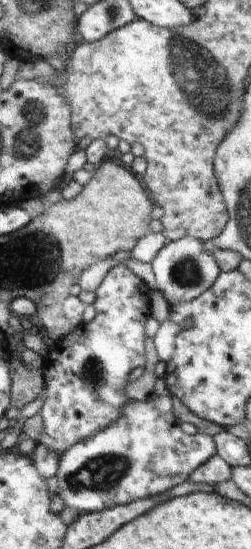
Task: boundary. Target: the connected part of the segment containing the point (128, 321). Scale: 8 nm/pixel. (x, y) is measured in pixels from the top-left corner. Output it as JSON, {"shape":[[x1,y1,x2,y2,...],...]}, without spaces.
{"shape":[[124,263,110,268,95,290,94,319,73,328,70,334,49,347,42,366,46,399,39,411,43,427,37,444,44,443,61,456,78,441,90,439,122,415,122,409,130,401,126,397,130,371,146,367,147,361,144,321,150,315,148,293,151,289,146,285,144,299,144,282]]}

